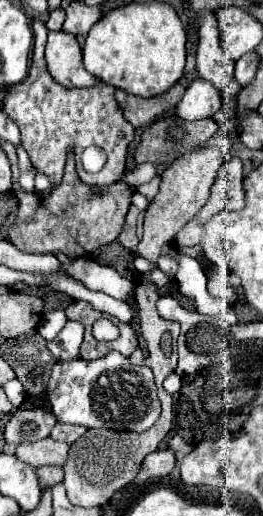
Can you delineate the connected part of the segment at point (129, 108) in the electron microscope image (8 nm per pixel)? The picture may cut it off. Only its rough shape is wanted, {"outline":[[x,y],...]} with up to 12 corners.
{"outline":[[177,82],[159,98],[139,98],[117,90],[123,116],[149,126],[163,110],[175,108],[185,86]]}

